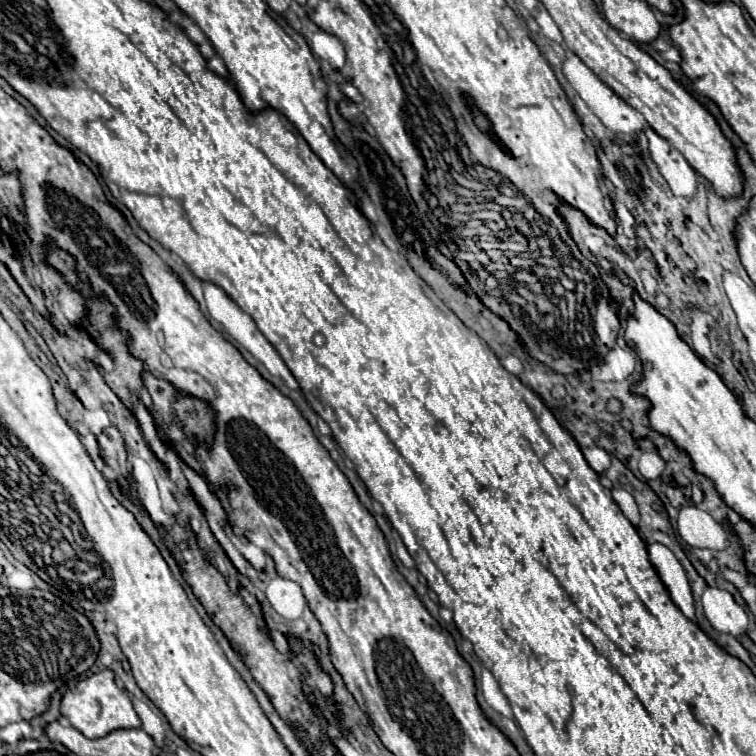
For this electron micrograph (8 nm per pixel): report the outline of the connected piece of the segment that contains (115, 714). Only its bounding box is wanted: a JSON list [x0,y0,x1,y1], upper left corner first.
[61,669,141,739]

